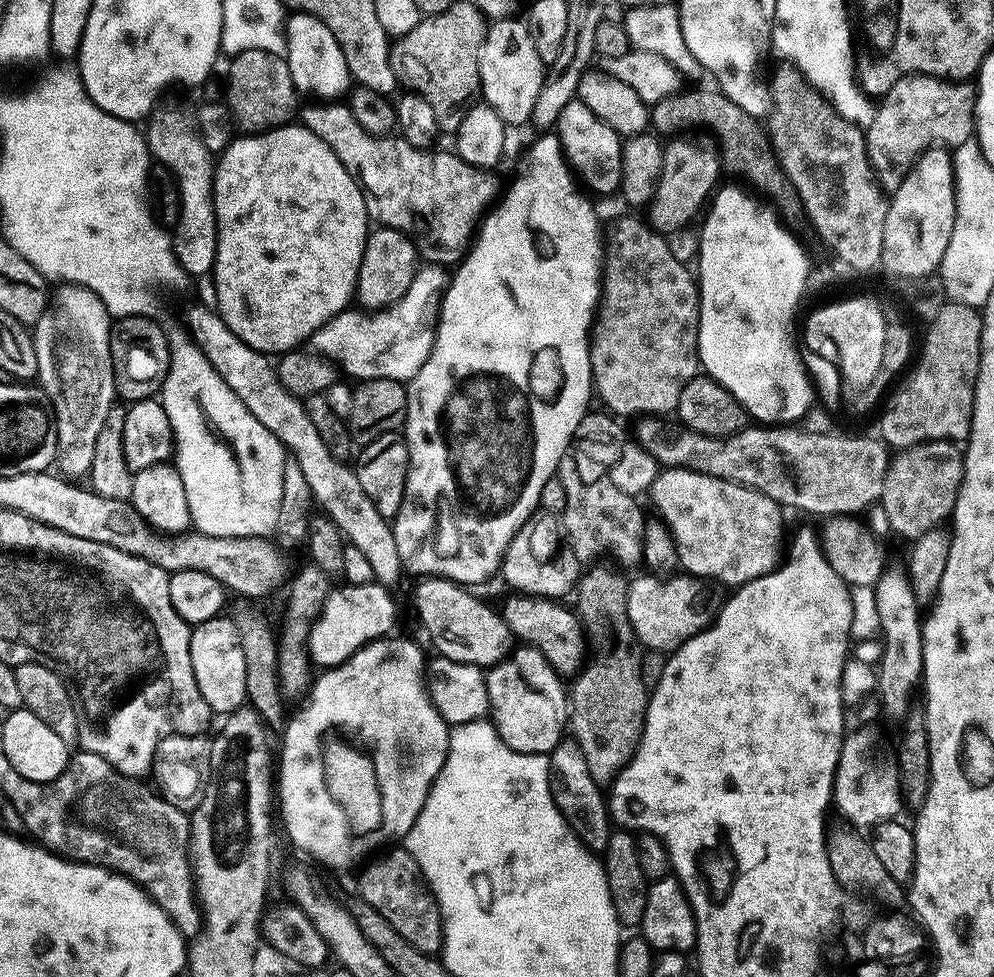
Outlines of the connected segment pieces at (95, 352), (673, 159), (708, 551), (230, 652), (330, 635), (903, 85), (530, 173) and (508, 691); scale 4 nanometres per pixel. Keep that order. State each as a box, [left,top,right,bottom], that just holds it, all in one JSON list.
[[34,282,117,478],[646,138,722,234],[650,468,784,586],[190,615,248,714],[308,582,394,668],[866,74,974,190],[391,134,602,586],[486,647,570,756]]

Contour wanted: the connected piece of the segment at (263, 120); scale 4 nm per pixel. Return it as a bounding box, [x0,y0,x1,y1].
[226,50,298,133]

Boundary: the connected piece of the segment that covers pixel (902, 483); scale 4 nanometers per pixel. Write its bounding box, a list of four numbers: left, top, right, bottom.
[878,440,964,542]

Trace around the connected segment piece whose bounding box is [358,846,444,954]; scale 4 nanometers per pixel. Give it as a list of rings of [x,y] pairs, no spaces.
[[[403,846],[389,847],[372,859],[363,865],[365,868],[360,876],[358,895],[370,902],[370,906],[374,906],[374,910],[378,910],[378,914],[382,914],[382,918],[386,918],[386,922],[390,922],[390,926],[394,926],[394,930],[398,930],[398,934],[410,942],[410,946],[420,952],[439,953],[444,942],[440,907],[436,905],[436,899],[424,882],[418,862],[414,862],[414,858]]]

